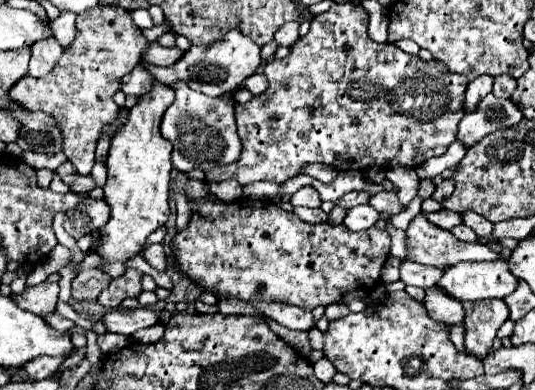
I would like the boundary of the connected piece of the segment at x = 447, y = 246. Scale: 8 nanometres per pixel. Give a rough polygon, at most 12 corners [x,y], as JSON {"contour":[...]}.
{"contour":[[417,215],[409,259],[435,267],[495,261],[501,253],[463,243]]}

